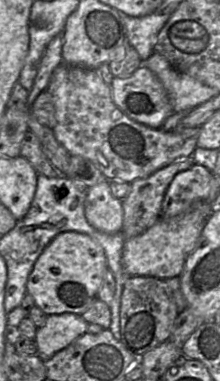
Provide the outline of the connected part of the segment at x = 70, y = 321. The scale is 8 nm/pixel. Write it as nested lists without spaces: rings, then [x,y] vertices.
[[[74,313],[48,315],[45,324],[36,332],[37,355],[43,361],[47,361],[86,333],[87,325],[82,315]]]

